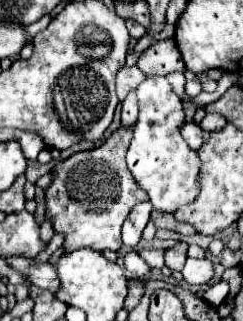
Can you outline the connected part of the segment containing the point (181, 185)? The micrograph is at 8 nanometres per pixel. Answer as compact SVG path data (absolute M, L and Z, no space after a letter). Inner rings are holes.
M146 77L136 87L138 97L138 121L134 125L134 137L126 155L128 169L136 183L148 193L150 203L158 211L174 213L182 205L188 205L198 195L200 159L180 135L180 123L184 121L184 109L180 97L172 91L166 77Z

